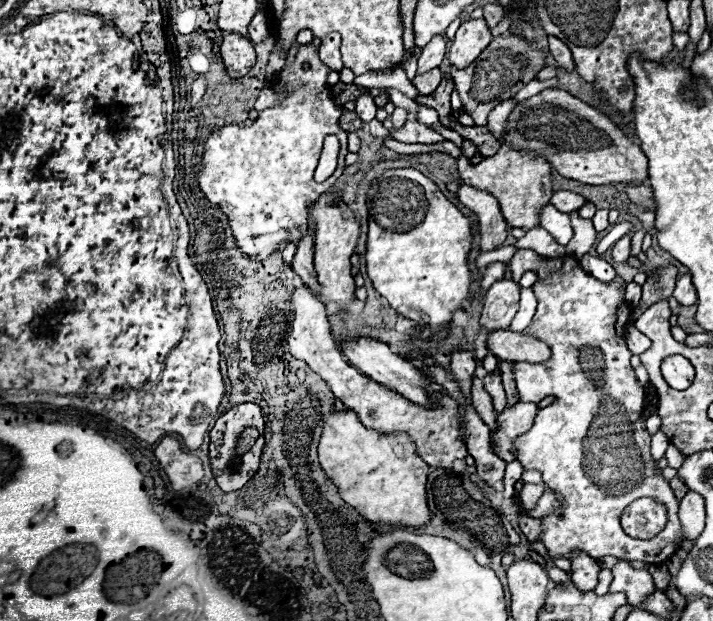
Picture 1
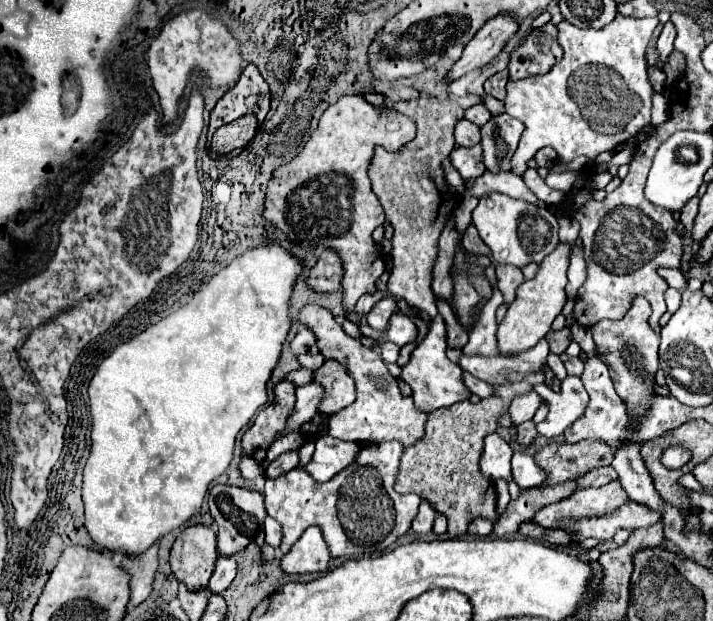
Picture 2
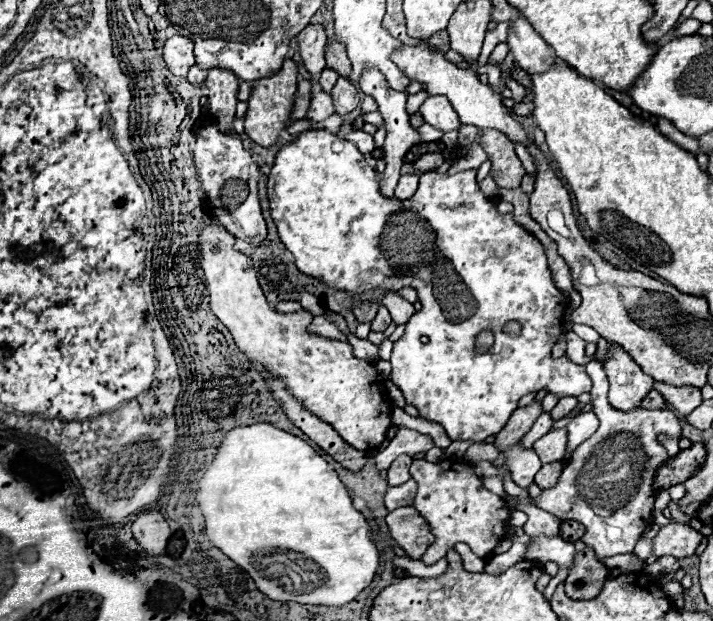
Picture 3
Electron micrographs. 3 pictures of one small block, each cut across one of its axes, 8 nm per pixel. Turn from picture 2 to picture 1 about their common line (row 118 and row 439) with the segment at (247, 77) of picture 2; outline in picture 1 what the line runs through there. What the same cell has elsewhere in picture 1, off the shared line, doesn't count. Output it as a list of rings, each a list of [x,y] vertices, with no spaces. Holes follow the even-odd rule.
[[[238,404],[234,408],[230,408],[224,416],[220,416],[214,424],[214,428],[210,430],[210,464],[212,464],[212,474],[218,482],[218,486],[224,492],[234,492],[240,490],[258,470],[258,462],[260,462],[260,452],[262,446],[254,446],[250,452],[246,452],[244,456],[236,456],[234,448],[236,448],[236,440],[240,436],[242,430],[246,428],[264,428],[264,418],[260,412],[258,404]]]

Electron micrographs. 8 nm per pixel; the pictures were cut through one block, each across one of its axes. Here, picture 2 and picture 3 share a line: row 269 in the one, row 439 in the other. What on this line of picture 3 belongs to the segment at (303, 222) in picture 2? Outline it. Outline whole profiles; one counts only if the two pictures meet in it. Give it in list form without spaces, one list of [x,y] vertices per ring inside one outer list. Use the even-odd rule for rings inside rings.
[[[216,218],[206,220],[206,226],[202,228],[200,238],[202,238],[200,240],[200,250],[202,250],[200,266],[202,266],[206,282],[208,282],[210,308],[222,320],[222,324],[230,330],[236,346],[240,348],[240,352],[258,370],[270,372],[276,378],[280,378],[284,382],[284,386],[290,390],[290,394],[294,394],[294,398],[306,410],[310,410],[310,414],[322,418],[328,424],[332,424],[334,430],[350,446],[354,446],[358,450],[368,450],[368,448],[380,446],[386,438],[386,430],[392,424],[392,420],[388,418],[390,416],[390,404],[388,404],[386,396],[380,392],[382,390],[382,378],[376,372],[374,364],[366,362],[362,358],[356,358],[352,354],[352,346],[348,342],[340,342],[340,340],[332,340],[332,338],[322,338],[318,334],[310,334],[308,326],[312,322],[312,314],[308,314],[308,312],[284,314],[284,312],[278,312],[278,310],[270,308],[260,284],[258,284],[252,260],[232,248],[236,238],[232,234],[228,234],[216,222]]]

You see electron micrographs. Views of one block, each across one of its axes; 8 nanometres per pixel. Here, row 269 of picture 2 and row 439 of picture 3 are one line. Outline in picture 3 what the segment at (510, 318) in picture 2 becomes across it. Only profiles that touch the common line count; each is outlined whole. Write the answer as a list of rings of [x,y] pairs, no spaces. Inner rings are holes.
[[[566,428],[560,430],[550,430],[548,434],[544,434],[536,444],[534,450],[540,456],[542,464],[550,464],[550,462],[560,462],[566,454]]]

